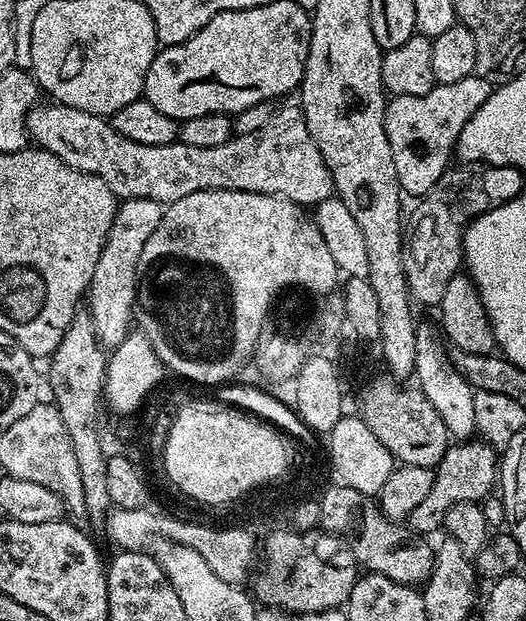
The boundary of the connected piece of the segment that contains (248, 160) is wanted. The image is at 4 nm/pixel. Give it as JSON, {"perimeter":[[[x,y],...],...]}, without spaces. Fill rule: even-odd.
{"perimeter":[[[36,103],[27,113],[27,132],[36,146],[69,163],[77,171],[96,173],[115,193],[116,198],[144,197],[170,203],[177,199],[185,199],[185,195],[193,195],[193,191],[209,191],[224,189],[225,191],[249,191],[264,193],[274,197],[288,197],[294,205],[314,207],[329,199],[335,192],[335,184],[321,159],[321,151],[317,143],[313,143],[313,135],[309,135],[309,127],[303,118],[302,108],[281,108],[265,127],[260,127],[251,134],[232,136],[231,140],[221,143],[221,147],[189,147],[182,143],[173,145],[154,145],[145,147],[145,143],[133,143],[133,139],[125,139],[125,135],[117,135],[110,120],[98,117],[85,111],[77,111],[68,105],[58,103]]]}

